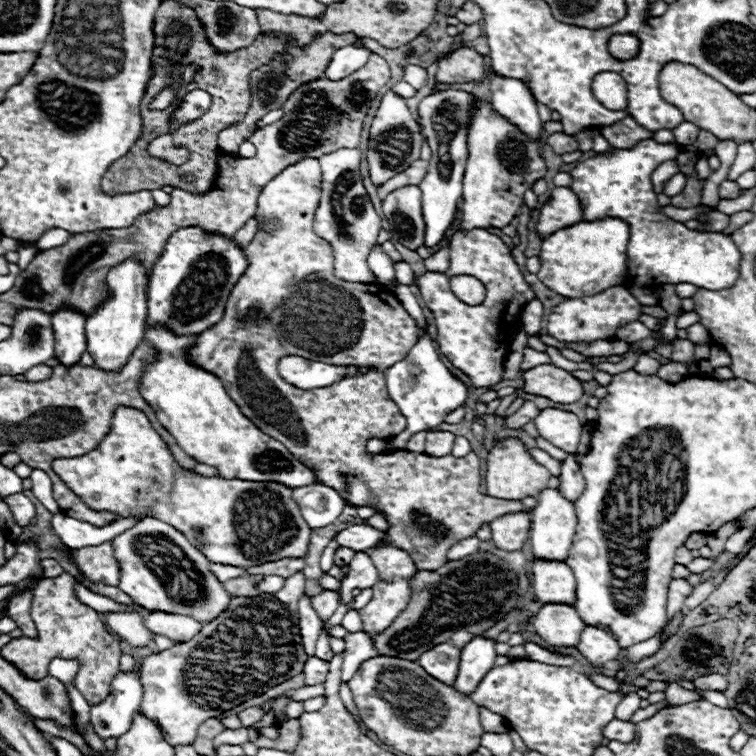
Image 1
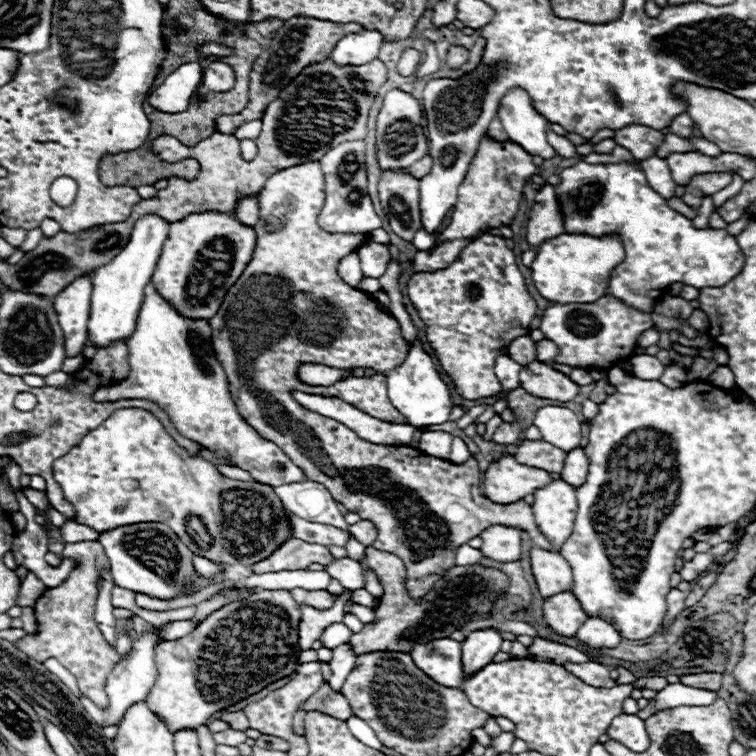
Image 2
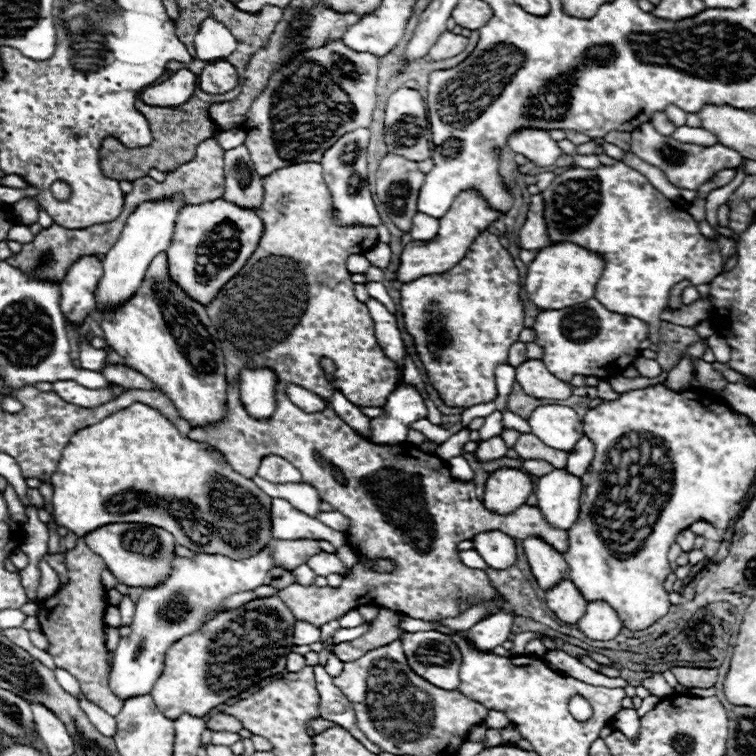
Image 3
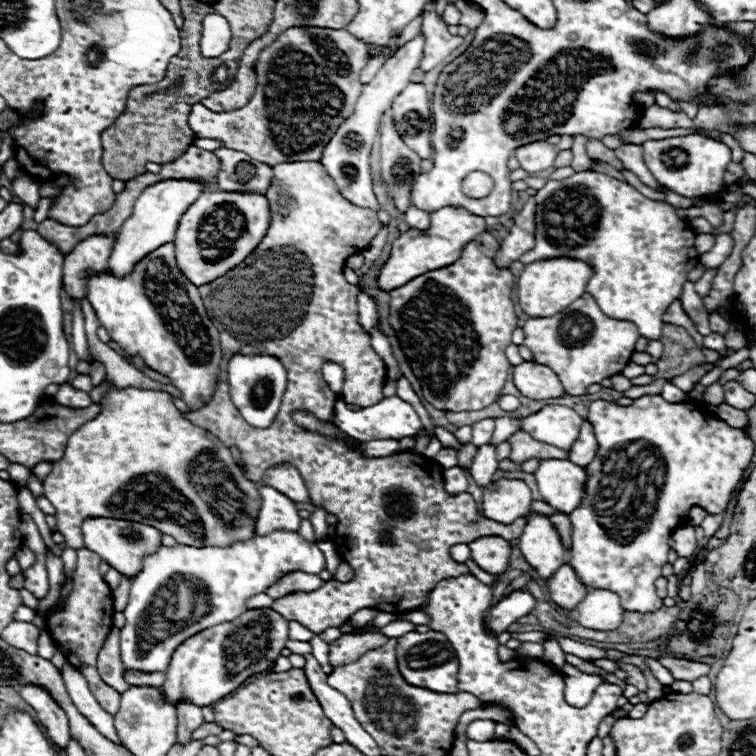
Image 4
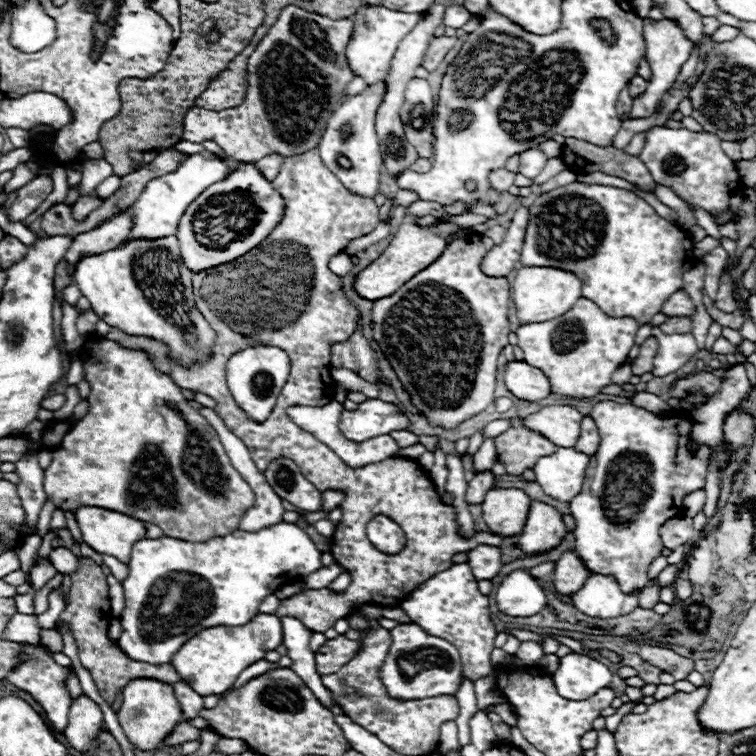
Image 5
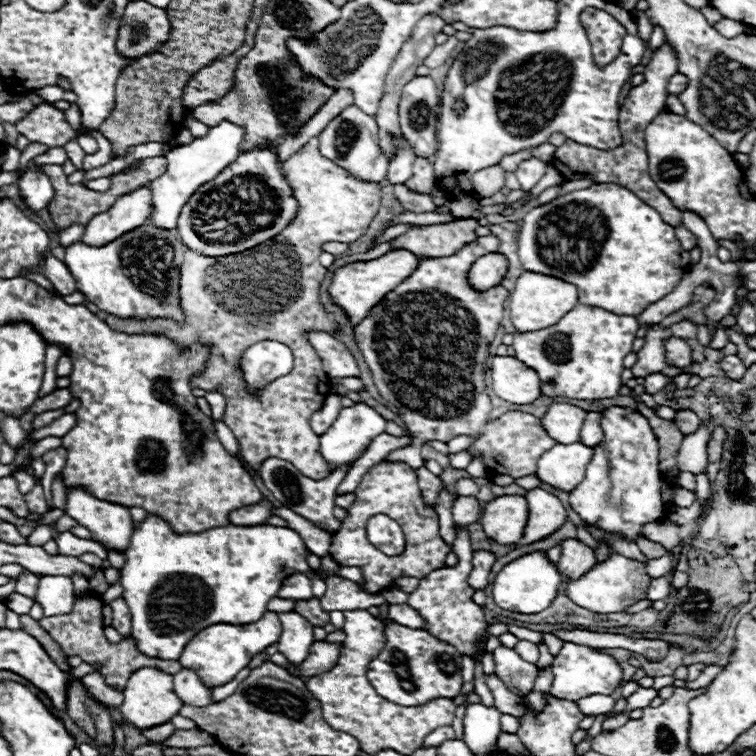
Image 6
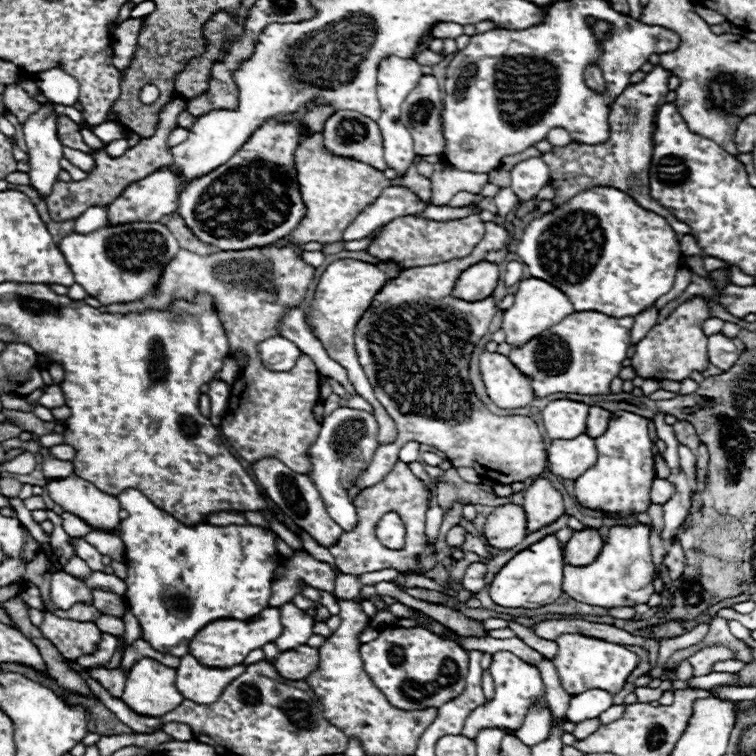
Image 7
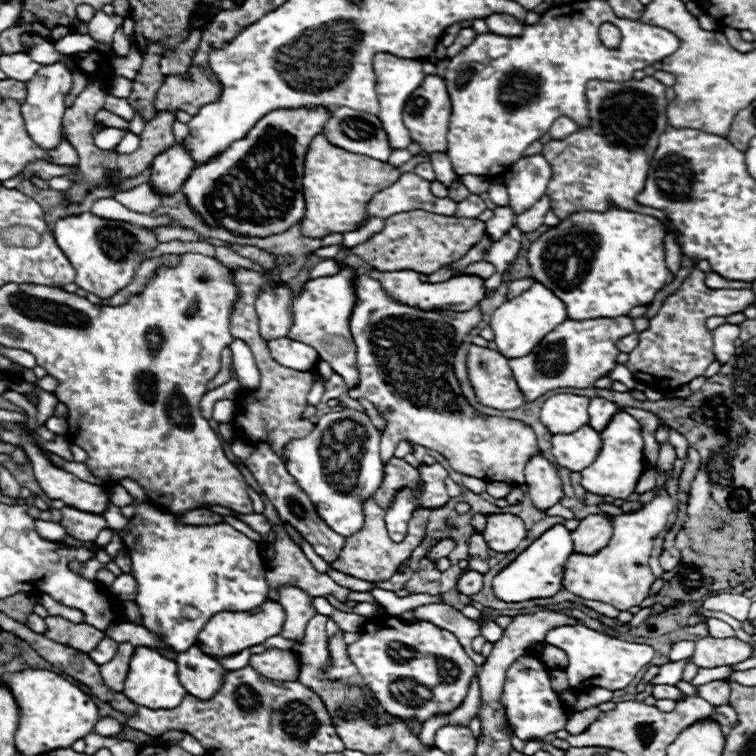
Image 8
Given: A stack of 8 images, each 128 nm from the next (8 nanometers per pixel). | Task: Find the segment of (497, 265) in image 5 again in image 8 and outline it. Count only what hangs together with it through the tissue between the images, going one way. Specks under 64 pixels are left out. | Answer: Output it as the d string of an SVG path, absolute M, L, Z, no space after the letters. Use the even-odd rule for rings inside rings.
M404 270L404 272L370 272L372 278L380 278L382 286L388 290L388 294L392 294L392 298L396 298L398 302L408 302L408 306L420 306L420 310L456 310L456 312L464 312L470 310L472 306L478 306L484 296L486 296L486 286L484 280L480 276L474 274L464 274L464 276L456 276L448 282L442 284L422 284L418 280L418 274L412 270Z

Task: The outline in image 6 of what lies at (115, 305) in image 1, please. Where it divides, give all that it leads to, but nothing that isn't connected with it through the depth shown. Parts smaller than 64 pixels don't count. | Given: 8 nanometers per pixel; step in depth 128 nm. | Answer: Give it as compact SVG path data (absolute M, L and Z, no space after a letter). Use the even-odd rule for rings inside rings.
M220 122L220 126L210 128L208 136L196 138L188 146L172 148L166 154L166 158L168 158L168 170L160 178L156 178L156 180L152 180L148 184L150 186L150 192L152 192L152 206L154 206L154 212L152 212L152 218L150 218L150 224L152 226L166 228L166 230L176 228L180 210L188 202L188 198L202 184L206 184L212 178L216 178L230 162L236 160L236 156L238 156L238 144L240 144L240 140L244 136L242 132L244 130L240 126L232 126L228 122Z

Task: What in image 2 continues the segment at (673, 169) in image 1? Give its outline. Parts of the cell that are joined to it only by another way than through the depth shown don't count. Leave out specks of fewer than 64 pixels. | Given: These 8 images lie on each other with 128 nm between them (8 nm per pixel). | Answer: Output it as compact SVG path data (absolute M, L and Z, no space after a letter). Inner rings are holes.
M644 160L644 172L648 174L650 186L660 192L662 198L672 198L676 182L672 180L672 172L666 162L648 162Z

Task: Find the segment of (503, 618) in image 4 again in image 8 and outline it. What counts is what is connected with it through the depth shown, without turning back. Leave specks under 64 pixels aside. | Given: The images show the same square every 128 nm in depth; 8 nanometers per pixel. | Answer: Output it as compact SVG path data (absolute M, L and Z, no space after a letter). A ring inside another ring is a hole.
M562 524L552 526L538 540L534 540L514 562L510 562L500 574L494 576L492 580L494 596L502 602L524 602L534 598L550 598L558 594L562 590L564 564L572 552L574 550L570 532Z

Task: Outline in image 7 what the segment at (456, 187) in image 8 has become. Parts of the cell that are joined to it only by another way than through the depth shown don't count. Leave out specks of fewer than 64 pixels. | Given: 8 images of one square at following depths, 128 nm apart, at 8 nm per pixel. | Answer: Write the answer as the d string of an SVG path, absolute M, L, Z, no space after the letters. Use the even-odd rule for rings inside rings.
M459 192L449 202L449 206L453 208L466 207L471 203L480 203L483 200L483 196L480 194L472 194L469 192Z

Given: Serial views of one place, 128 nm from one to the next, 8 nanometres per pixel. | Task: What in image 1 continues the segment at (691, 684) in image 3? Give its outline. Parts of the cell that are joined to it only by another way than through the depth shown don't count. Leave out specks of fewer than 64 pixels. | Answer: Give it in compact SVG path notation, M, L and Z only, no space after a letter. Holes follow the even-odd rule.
M706 674L706 676L696 678L694 686L698 690L718 690L718 692L724 692L728 688L728 682L726 682L726 676L722 676L722 674Z

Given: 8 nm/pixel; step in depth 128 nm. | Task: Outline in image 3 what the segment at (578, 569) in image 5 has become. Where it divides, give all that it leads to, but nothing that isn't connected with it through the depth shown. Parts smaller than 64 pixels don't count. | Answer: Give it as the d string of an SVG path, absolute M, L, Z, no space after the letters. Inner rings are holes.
M564 578L560 584L546 592L546 604L564 624L576 624L586 610L584 596L568 578Z

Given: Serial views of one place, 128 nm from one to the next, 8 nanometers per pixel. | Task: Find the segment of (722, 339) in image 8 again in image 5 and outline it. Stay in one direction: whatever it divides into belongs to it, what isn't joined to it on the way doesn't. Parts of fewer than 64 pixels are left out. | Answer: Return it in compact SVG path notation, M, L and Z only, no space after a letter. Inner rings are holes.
M742 364L728 368L720 392L716 392L708 402L692 412L692 450L698 450L700 444L720 442L724 418L748 398L748 392L750 382L746 376L746 368Z

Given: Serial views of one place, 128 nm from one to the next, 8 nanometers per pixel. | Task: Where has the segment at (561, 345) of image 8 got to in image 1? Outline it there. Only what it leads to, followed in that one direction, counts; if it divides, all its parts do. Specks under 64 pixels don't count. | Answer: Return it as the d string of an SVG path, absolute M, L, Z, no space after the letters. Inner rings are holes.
M612 286L596 296L568 298L568 300L560 302L556 308L552 308L552 312L548 316L548 334L560 342L614 340L612 334L616 332L616 326L638 320L640 312L642 312L640 302L624 286Z

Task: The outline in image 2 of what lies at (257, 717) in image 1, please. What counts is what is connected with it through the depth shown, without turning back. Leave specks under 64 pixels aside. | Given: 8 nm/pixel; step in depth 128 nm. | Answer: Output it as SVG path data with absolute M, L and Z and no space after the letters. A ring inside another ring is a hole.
M242 710L240 712L222 712L220 720L228 722L234 730L248 730L250 728L248 726L248 718L246 718L246 714Z

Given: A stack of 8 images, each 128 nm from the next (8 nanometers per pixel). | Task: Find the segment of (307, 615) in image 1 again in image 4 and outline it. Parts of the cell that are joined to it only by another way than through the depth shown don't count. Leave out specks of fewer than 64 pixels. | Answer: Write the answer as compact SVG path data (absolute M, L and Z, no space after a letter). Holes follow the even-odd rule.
M288 622L288 624L290 624L290 634L288 634L288 638L290 638L290 640L308 642L310 638L314 638L314 636L316 636L312 630L308 630L306 626L302 626L300 622Z

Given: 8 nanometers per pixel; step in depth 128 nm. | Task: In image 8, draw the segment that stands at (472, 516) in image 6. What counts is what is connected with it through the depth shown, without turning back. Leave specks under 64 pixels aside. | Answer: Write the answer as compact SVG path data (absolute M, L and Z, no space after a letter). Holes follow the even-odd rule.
M442 538L430 552L428 552L428 558L432 560L438 560L438 558L446 558L454 548L456 548L456 540L454 538Z

